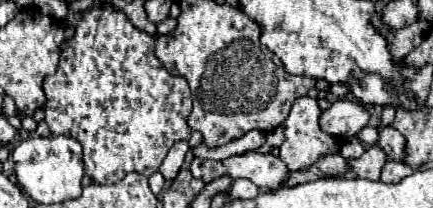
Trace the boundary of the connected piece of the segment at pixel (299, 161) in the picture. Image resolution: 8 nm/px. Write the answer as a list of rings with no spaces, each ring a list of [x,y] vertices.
[[[299,97],[295,99],[285,123],[283,123],[283,133],[285,133],[285,141],[281,143],[281,161],[291,169],[291,171],[301,171],[311,167],[321,155],[327,153],[337,153],[339,151],[339,141],[331,135],[327,135],[325,131],[321,131],[319,127],[319,117],[321,117],[321,109],[317,105],[317,99],[311,97]]]

